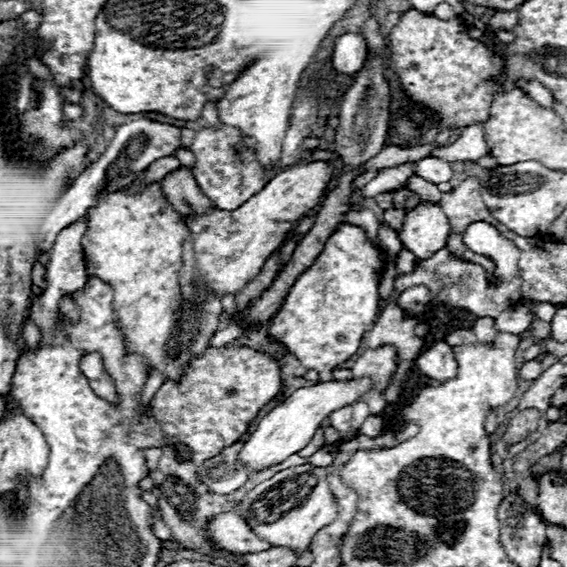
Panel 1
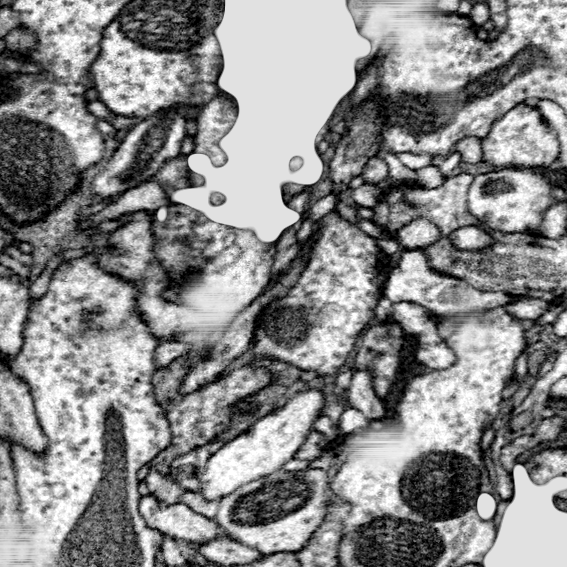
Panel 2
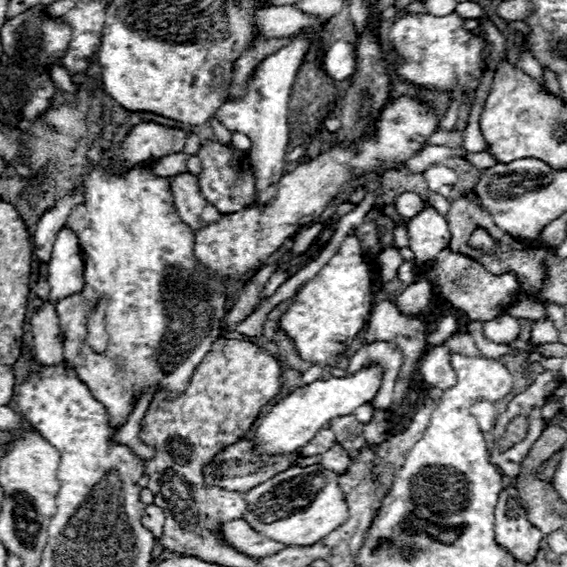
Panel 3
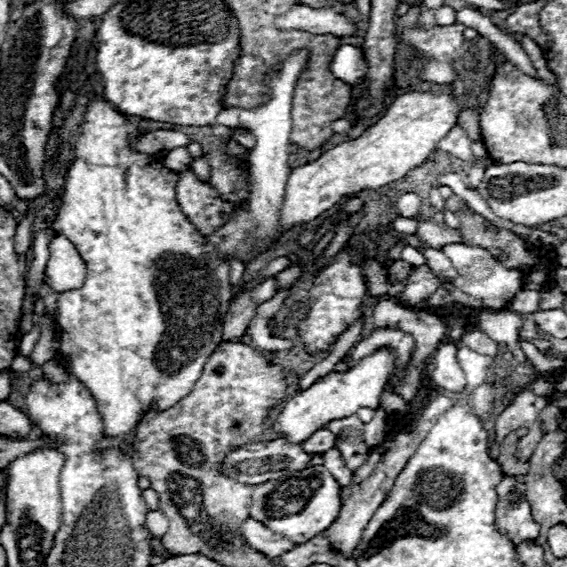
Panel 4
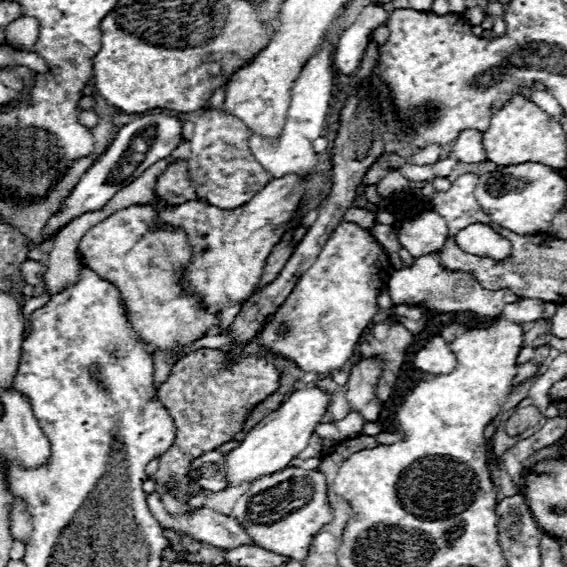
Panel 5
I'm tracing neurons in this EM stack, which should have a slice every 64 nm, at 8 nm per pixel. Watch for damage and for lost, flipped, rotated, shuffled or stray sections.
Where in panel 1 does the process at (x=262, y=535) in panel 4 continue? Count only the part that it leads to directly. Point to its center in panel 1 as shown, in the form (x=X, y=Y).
(x=229, y=533)

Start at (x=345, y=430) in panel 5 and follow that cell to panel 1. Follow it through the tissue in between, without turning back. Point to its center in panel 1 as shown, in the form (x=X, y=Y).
(x=361, y=413)

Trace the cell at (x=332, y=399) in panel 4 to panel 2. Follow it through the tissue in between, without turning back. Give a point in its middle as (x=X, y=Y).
(x=257, y=453)

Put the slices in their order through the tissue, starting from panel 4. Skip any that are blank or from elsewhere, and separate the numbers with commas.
4, 3, 1, 5, 2

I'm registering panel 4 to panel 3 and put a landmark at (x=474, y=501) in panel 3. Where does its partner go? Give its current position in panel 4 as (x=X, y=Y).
(x=473, y=498)

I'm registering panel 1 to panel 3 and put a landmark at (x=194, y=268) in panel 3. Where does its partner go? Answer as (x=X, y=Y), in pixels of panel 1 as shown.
(x=195, y=267)

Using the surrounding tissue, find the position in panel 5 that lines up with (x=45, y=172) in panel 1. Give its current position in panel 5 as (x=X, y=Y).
(x=46, y=175)

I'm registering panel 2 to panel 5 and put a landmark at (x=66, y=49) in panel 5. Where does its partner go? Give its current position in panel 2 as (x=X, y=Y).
(x=72, y=57)

